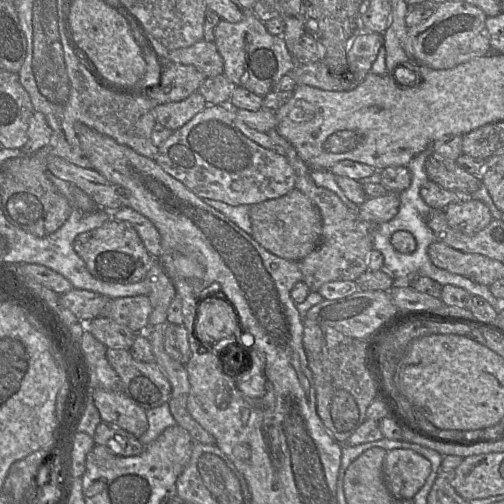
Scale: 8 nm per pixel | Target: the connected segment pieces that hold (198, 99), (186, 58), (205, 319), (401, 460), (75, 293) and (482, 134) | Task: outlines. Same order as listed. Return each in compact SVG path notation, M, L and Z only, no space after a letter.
M196 91L182 101L155 105L154 113L158 123L175 131L207 106L203 95Z
M204 39L192 46L169 51L168 60L175 64L192 65L206 78L224 72L224 61L215 43Z
M219 297L205 298L197 316L197 336L205 348L212 348L219 340L240 330L231 307Z
M411 449L387 451L383 461L384 483L397 499L413 499L430 473L430 461Z
M73 288L59 295L59 303L70 310L79 320L92 320L100 316L111 299L99 293Z
M486 124L464 135L462 154L487 160L502 146L494 124Z

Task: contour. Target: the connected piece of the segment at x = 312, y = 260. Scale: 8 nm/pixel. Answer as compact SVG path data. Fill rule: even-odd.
M277 128L267 132L277 145L278 153L288 160L295 173L295 189L306 195L319 209L322 217L322 235L318 246L306 257L300 260L302 281L312 292L332 281L356 281L368 270L368 261L373 250L372 228L362 220L358 212L350 210L332 191L318 187L311 178L311 169L301 160L292 144L282 137Z

